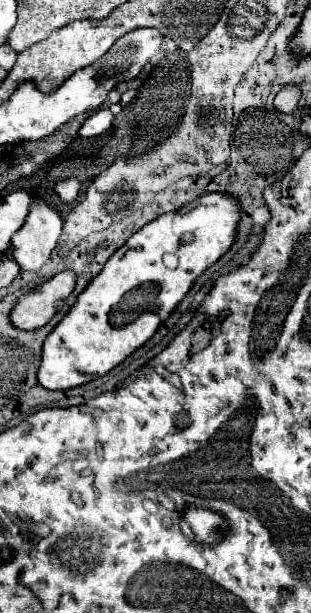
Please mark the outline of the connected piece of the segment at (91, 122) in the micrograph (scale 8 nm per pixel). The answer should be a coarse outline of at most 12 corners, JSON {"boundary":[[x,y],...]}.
{"boundary":[[109,109],[93,113],[79,129],[81,137],[97,137],[113,123]]}

